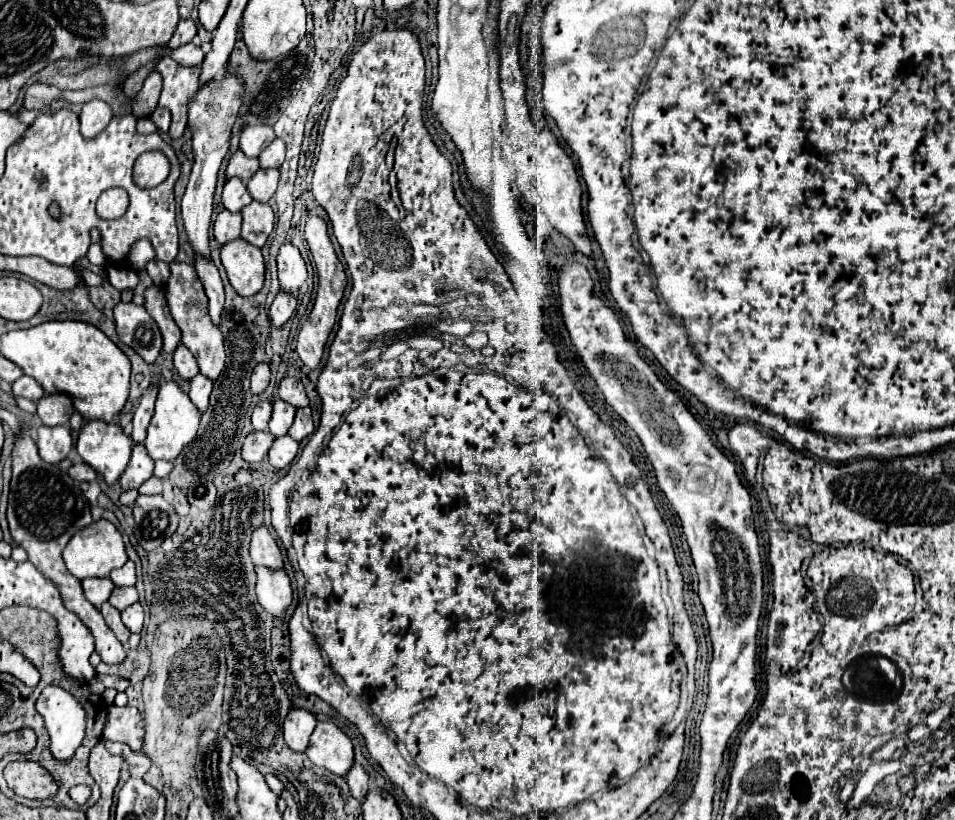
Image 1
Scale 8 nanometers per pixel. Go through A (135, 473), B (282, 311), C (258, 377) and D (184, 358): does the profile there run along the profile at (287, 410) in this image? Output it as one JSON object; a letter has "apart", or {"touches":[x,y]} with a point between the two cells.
{"A":"apart","B":"apart","C":"apart","D":"apart"}

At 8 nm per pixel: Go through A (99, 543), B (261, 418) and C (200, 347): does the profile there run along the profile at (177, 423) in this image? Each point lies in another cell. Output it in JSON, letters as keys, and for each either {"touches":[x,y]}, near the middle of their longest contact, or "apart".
{"A":"apart","B":"apart","C":"apart"}

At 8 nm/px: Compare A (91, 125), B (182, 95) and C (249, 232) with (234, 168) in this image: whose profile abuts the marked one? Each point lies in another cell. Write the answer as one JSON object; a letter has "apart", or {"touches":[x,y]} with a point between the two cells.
{"A":"apart","B":"apart","C":"apart"}

